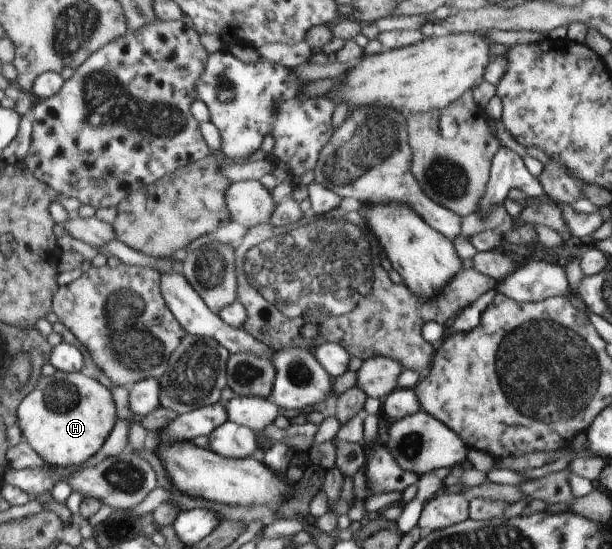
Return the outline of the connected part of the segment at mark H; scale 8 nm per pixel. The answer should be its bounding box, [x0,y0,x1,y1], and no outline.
[17,371,118,467]

